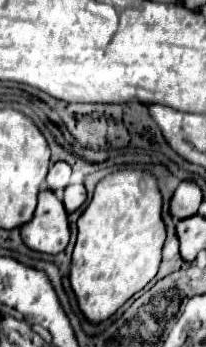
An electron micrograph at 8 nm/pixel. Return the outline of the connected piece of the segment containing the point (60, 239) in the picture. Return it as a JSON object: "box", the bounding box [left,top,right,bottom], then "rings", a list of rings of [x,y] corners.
{"box":[19,190,69,254],"rings":[[[41,190],[33,218],[25,222],[19,230],[23,242],[31,250],[45,254],[63,252],[69,242],[67,210],[63,202],[51,190]]]}

